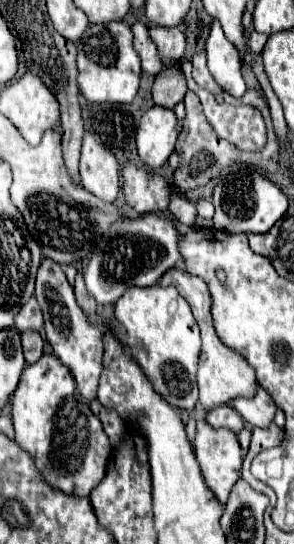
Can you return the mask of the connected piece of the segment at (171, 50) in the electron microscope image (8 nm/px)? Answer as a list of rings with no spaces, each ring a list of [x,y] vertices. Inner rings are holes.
[[[150,27],[150,37],[158,47],[158,57],[162,65],[174,65],[180,61],[184,53],[184,35],[178,27],[176,29]]]

